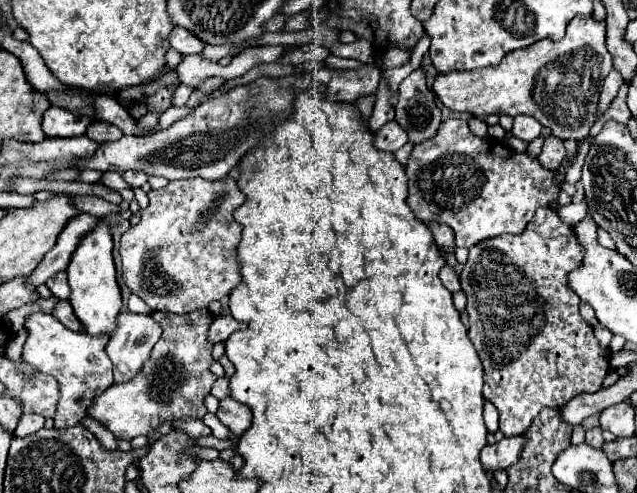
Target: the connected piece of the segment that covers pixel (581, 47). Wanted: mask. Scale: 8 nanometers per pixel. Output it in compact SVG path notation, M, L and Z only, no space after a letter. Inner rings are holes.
M578 16L574 18L562 40L538 40L534 46L514 50L506 54L506 58L500 60L498 66L478 68L478 70L462 70L462 72L450 72L450 74L438 74L434 82L434 94L448 106L450 110L468 112L474 116L488 116L488 114L528 114L534 116L542 126L548 126L556 138L568 140L582 140L588 136L590 128L598 120L598 100L604 86L604 78L612 70L612 56L606 48L606 22L594 20L594 16Z

